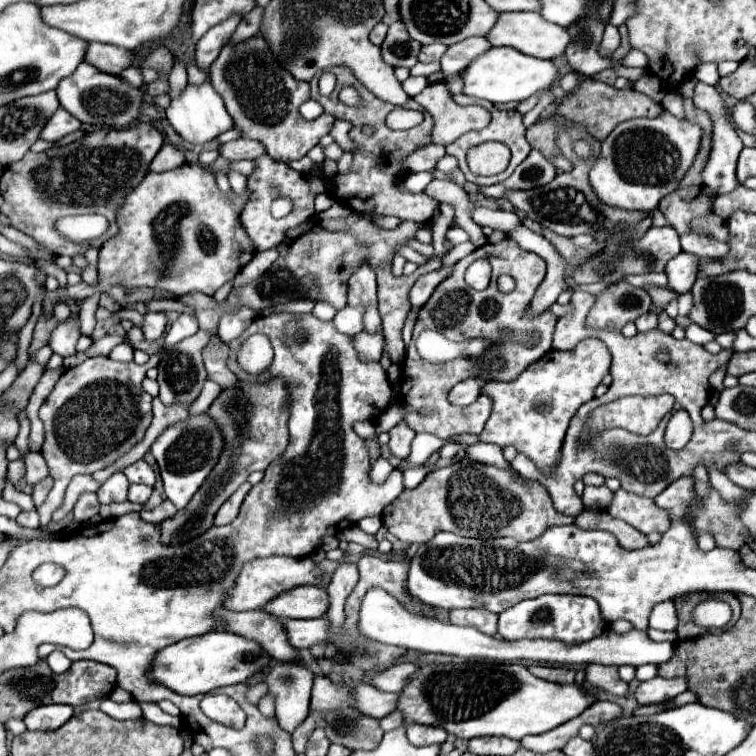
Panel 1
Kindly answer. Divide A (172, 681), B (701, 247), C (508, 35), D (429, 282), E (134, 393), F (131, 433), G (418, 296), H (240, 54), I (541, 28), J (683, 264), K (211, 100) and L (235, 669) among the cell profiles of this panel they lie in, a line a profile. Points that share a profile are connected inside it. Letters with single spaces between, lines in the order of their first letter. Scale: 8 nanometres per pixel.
A L
B
C I
D G
E F
H
J
K

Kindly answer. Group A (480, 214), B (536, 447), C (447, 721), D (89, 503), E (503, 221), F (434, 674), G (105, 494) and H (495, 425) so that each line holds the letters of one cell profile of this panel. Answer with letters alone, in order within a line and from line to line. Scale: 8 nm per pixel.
A E
B H
C F
D
G

